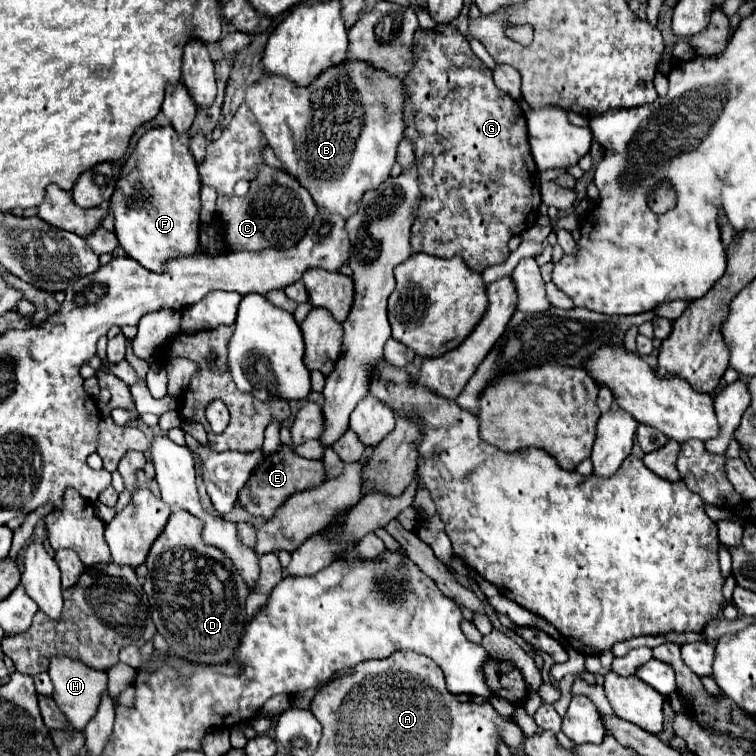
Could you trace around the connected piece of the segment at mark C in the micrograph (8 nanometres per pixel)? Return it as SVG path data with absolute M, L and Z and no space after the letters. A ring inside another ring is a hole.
M266 164L260 166L256 180L250 184L248 196L244 198L220 196L216 204L216 214L224 222L226 244L232 250L264 250L264 248L286 250L304 236L316 212L318 210L312 196L304 186L300 186L300 182L296 182L296 178Z

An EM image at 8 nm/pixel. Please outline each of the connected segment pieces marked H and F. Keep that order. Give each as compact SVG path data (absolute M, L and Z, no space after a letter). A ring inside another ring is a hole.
M56 656L50 660L50 670L48 670L52 684L54 684L54 702L58 704L58 708L66 714L66 718L70 720L70 724L76 730L84 730L84 726L94 718L100 698L106 692L106 682L108 682L108 674L102 670L94 670L82 662L74 662L66 656Z
M172 126L148 130L126 160L110 200L110 210L116 218L114 232L126 254L154 272L164 270L168 258L196 254L200 186L196 160L188 146L180 142L176 130Z

